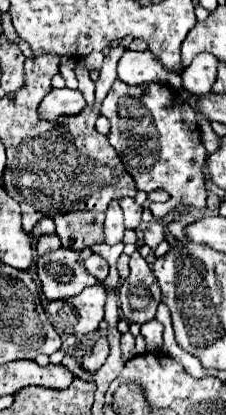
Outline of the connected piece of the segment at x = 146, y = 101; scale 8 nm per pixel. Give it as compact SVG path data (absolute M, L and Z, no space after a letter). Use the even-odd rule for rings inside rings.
M115 79L111 91L101 103L101 115L111 123L109 143L117 149L117 155L123 161L125 171L133 177L139 191L163 189L179 203L205 207L205 181L201 167L205 163L205 147L199 137L199 125L193 109L173 109L173 91L169 87L153 85L125 85ZM161 133L161 151L159 145Z

